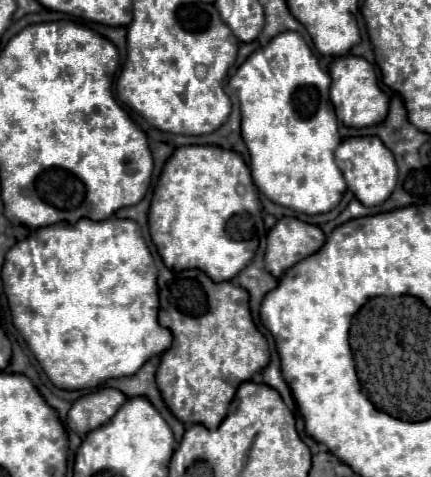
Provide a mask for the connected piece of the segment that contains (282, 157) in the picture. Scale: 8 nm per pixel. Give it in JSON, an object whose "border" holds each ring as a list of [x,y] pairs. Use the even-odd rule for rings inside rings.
{"border":[[[283,31],[265,47],[253,51],[229,79],[241,103],[241,131],[251,157],[251,175],[257,189],[283,207],[305,215],[327,213],[339,205],[345,193],[345,179],[335,163],[335,149],[341,143],[335,109],[329,99],[331,77],[319,67],[317,57],[295,31]]]}

